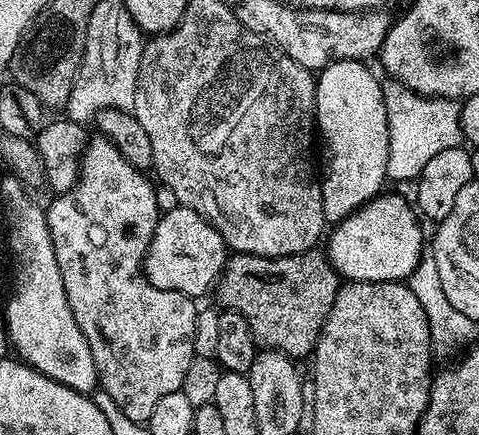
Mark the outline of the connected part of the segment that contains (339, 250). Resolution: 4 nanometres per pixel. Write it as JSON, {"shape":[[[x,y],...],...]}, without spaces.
{"shape":[[[393,191],[382,192],[351,215],[347,215],[347,219],[332,226],[333,234],[332,229],[328,234],[329,262],[333,264],[338,278],[345,281],[408,282],[427,247],[427,233],[425,237],[420,224],[422,222],[412,204]]]}

